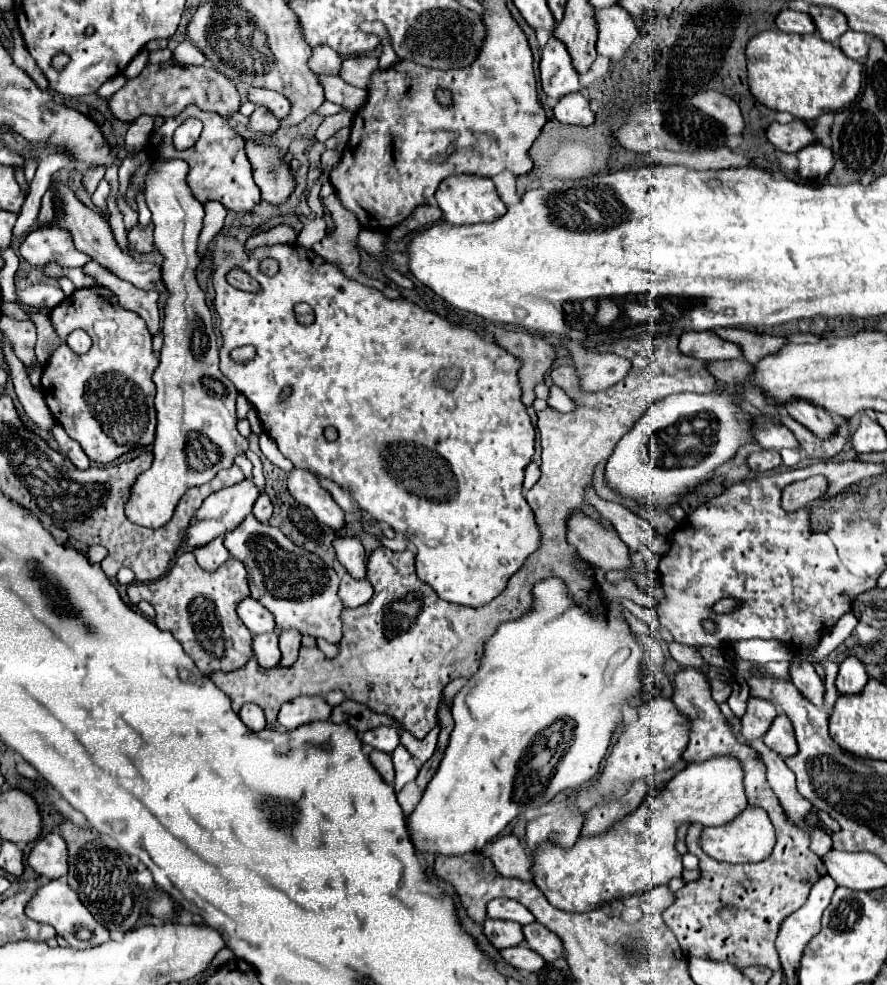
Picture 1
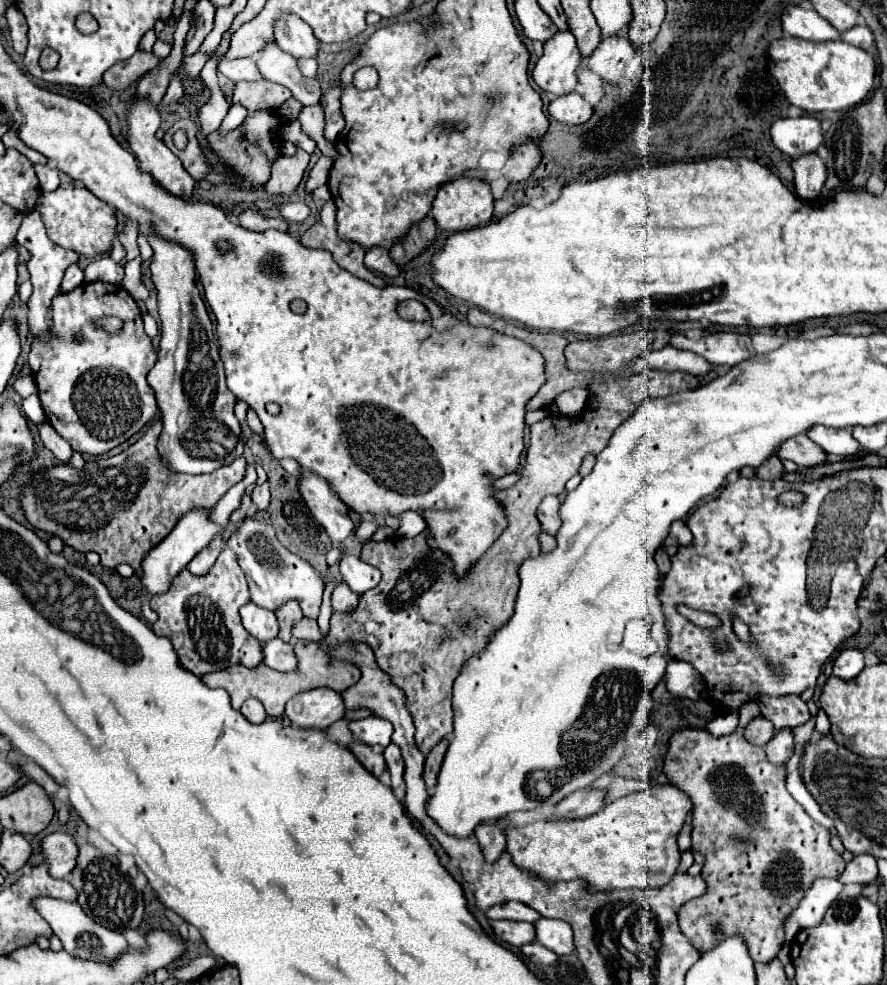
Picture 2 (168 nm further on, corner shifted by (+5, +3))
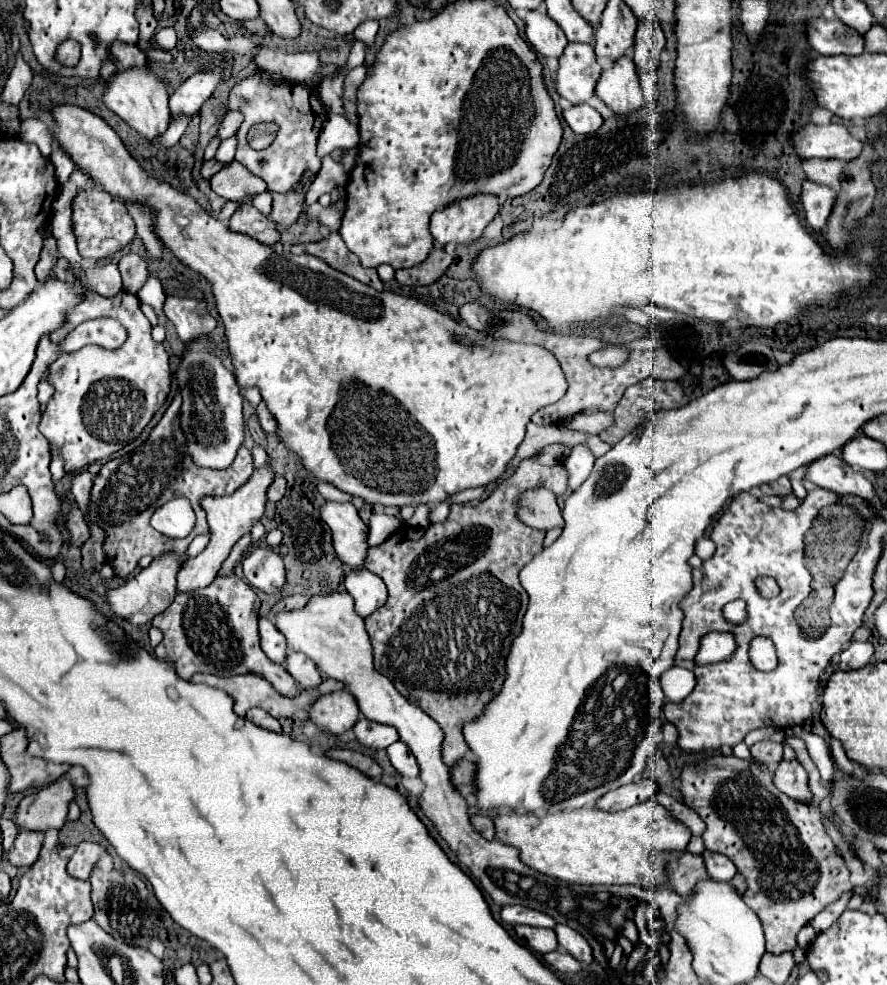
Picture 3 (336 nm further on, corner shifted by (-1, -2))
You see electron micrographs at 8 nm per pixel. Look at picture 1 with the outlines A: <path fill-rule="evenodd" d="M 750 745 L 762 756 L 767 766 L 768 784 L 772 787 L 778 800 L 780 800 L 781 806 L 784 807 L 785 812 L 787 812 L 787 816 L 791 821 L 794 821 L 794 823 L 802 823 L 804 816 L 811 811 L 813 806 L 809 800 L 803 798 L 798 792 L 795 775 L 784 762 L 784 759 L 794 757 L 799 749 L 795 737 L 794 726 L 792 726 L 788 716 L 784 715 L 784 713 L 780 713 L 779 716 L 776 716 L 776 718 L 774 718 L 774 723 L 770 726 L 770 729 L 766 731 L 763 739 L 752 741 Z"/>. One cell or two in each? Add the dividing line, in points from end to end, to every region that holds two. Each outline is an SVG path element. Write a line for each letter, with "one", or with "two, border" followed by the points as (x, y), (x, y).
A: two, border (762, 740), (767, 747), (783, 759)

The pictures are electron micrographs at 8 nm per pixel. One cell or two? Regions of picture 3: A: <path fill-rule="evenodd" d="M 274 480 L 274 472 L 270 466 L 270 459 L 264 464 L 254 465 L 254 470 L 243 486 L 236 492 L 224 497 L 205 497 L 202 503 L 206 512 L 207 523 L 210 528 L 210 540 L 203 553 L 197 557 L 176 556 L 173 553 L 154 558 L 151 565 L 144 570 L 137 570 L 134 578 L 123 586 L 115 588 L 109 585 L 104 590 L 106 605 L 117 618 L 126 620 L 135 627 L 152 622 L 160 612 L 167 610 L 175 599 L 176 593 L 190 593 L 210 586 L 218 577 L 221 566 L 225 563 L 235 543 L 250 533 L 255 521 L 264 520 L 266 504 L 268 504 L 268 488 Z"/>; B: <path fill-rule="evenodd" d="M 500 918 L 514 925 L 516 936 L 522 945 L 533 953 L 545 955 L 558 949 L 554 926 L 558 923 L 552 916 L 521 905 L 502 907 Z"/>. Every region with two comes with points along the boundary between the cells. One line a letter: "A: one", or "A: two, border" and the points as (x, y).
A: two, border (187, 556), (175, 573), (176, 592)
B: two, border (514, 925), (525, 924), (553, 929)

